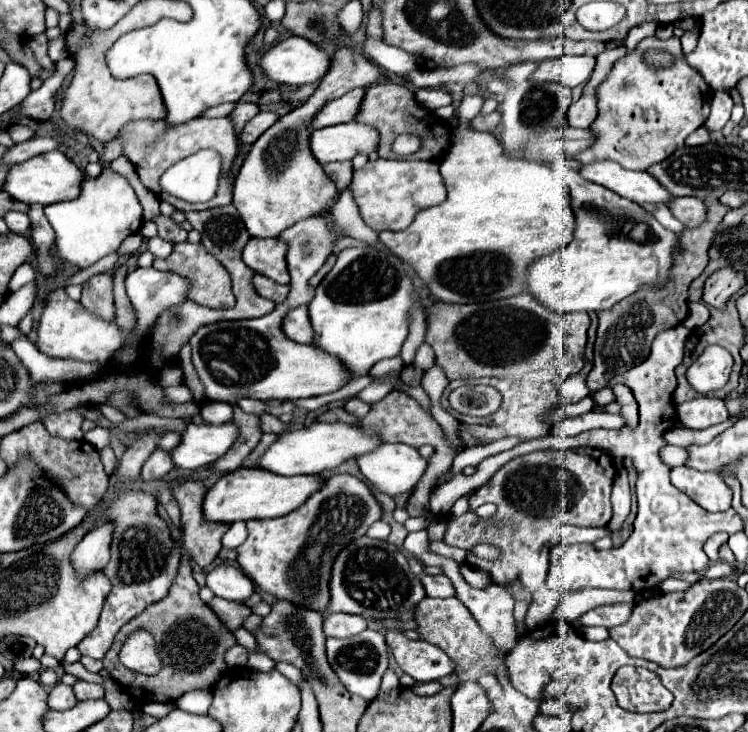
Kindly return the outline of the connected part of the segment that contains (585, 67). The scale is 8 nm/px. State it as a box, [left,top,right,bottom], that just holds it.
[530,56,596,88]

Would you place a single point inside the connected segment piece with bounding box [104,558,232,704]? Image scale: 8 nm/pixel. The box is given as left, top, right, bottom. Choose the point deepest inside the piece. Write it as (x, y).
(191, 640)

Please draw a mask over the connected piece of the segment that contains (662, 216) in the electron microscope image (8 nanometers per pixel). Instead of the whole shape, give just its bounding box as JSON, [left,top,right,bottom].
[644,206,684,234]

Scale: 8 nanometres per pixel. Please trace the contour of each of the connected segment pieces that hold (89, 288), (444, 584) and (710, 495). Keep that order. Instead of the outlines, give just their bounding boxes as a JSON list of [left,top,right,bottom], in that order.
[[80,274,114,320],[420,574,454,598],[672,468,732,512]]

